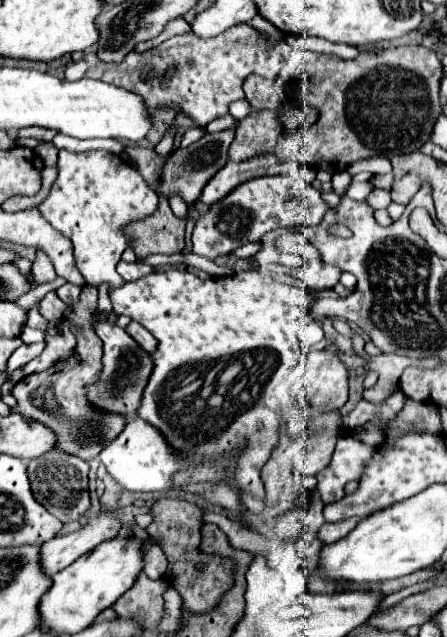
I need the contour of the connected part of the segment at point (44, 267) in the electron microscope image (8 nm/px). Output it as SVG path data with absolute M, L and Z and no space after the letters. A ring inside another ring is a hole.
M37 254L37 260L35 260L31 272L33 272L33 276L35 276L34 288L48 283L49 280L53 280L53 278L57 278L55 270L53 266L51 266L51 262L47 262L47 256L45 256L45 254Z

